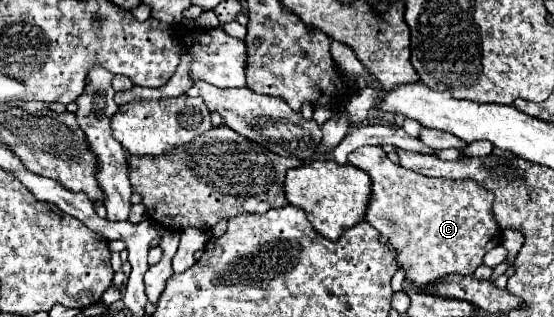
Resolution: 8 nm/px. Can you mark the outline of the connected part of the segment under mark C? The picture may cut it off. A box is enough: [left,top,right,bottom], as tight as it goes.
[348,147,502,289]

